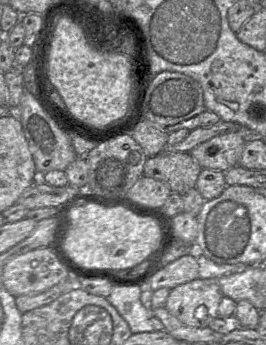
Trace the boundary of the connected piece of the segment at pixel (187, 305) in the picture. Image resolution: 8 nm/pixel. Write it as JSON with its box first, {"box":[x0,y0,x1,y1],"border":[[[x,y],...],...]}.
{"box":[165,278,222,327],"border":[[[197,278],[171,289],[165,308],[185,325],[206,327],[219,316],[222,297],[218,278]]]}

